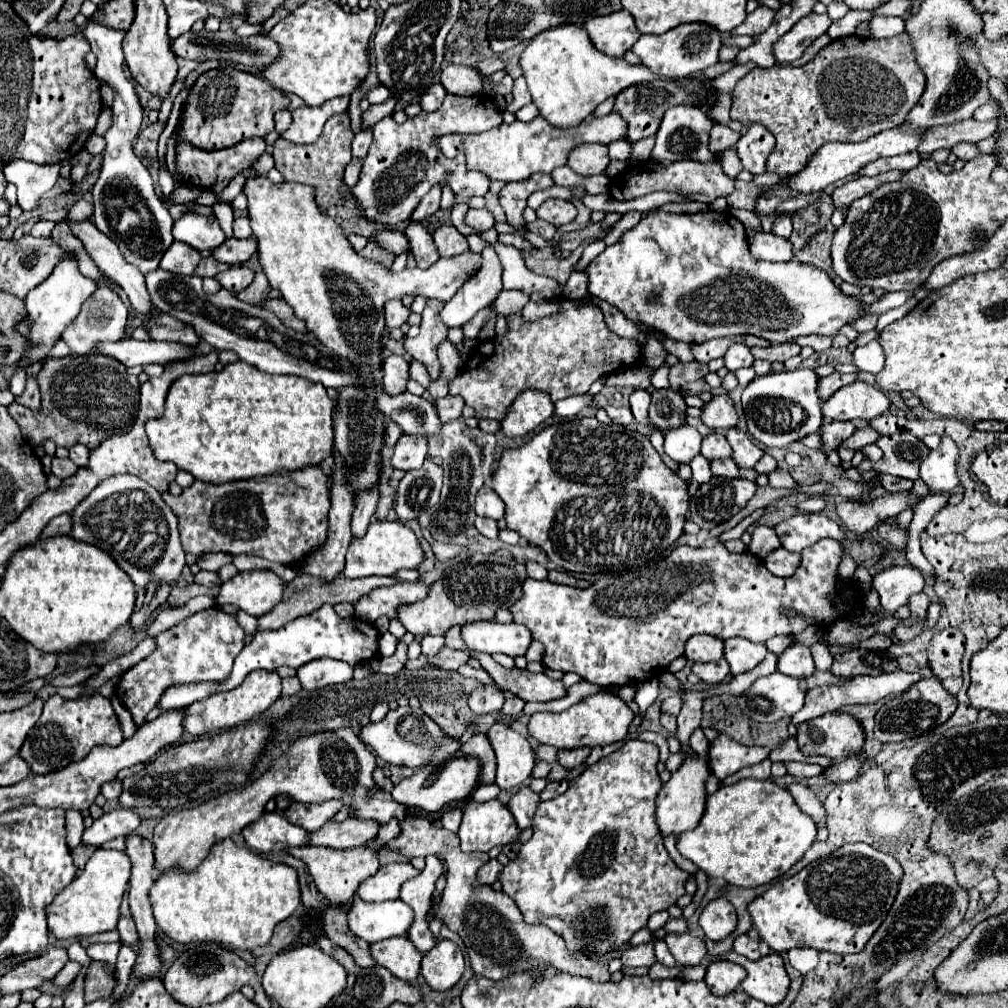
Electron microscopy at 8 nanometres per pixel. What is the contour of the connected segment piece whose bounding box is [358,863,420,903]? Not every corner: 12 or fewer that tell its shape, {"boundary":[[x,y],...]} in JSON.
{"boundary":[[390,863],[368,877],[358,895],[368,903],[398,899],[420,871]]}

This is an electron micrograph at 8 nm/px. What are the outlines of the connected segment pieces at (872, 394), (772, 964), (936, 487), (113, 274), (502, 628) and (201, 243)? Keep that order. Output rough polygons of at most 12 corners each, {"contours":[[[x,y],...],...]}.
{"contours":[[[856,381],[824,401],[832,421],[870,421],[888,407],[882,389]],[[734,951],[718,961],[746,969],[742,991],[766,1005],[784,1001],[790,977],[770,953],[750,961]],[[942,437],[920,465],[930,491],[952,491],[958,447]],[[70,221],[72,235],[110,281],[134,311],[154,317],[144,275],[126,263],[92,221]],[[468,623],[462,639],[484,653],[526,655],[532,635],[518,623]],[[198,213],[174,221],[174,239],[210,253],[226,241],[218,221]]]}

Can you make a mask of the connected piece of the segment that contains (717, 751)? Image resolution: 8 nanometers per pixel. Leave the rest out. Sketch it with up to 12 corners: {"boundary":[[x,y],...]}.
{"boundary":[[728,735],[710,743],[710,769],[718,779],[768,757],[768,747],[746,747]]}

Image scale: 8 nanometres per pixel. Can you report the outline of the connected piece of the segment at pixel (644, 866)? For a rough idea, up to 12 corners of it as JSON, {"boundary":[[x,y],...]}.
{"boundary":[[634,739],[540,801],[500,875],[572,955],[686,893]]}

